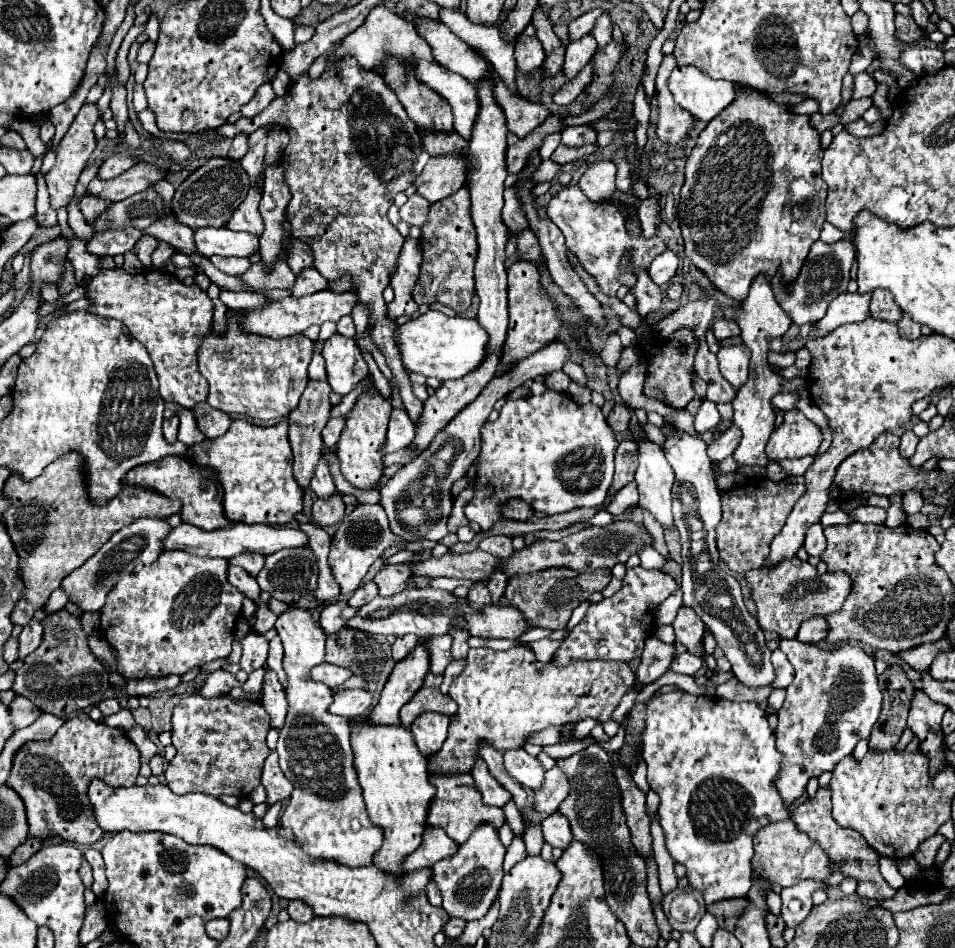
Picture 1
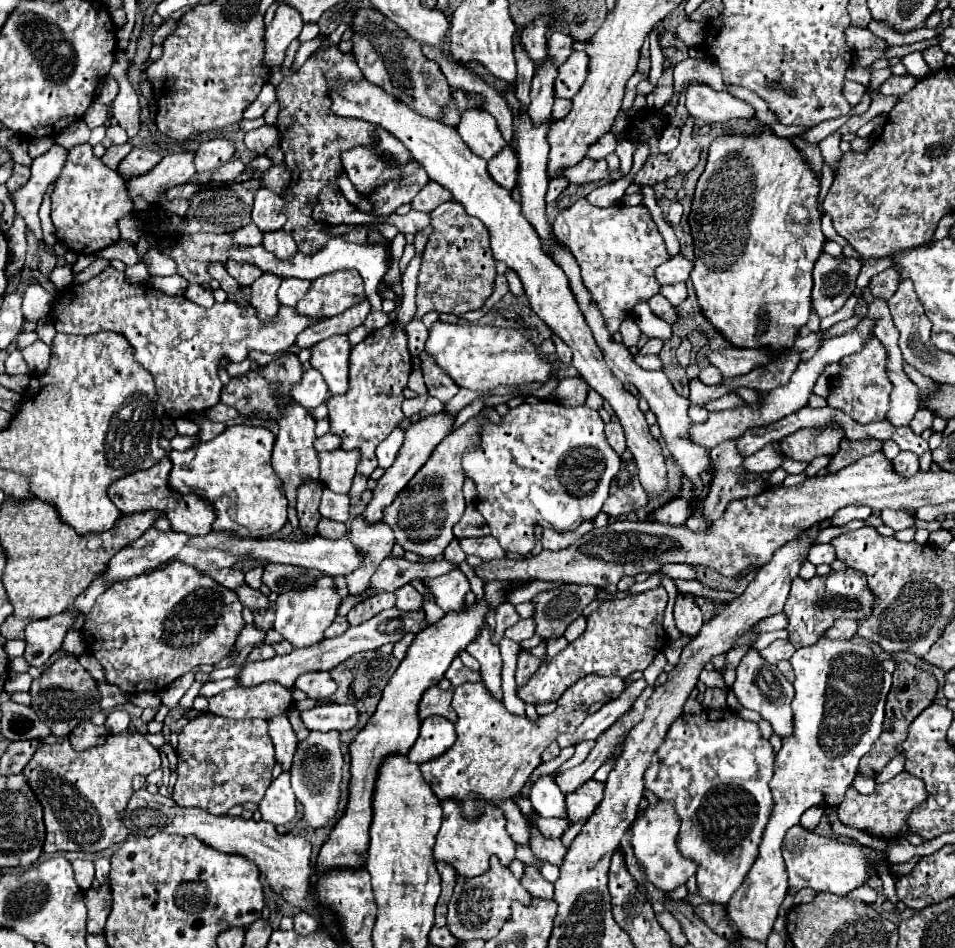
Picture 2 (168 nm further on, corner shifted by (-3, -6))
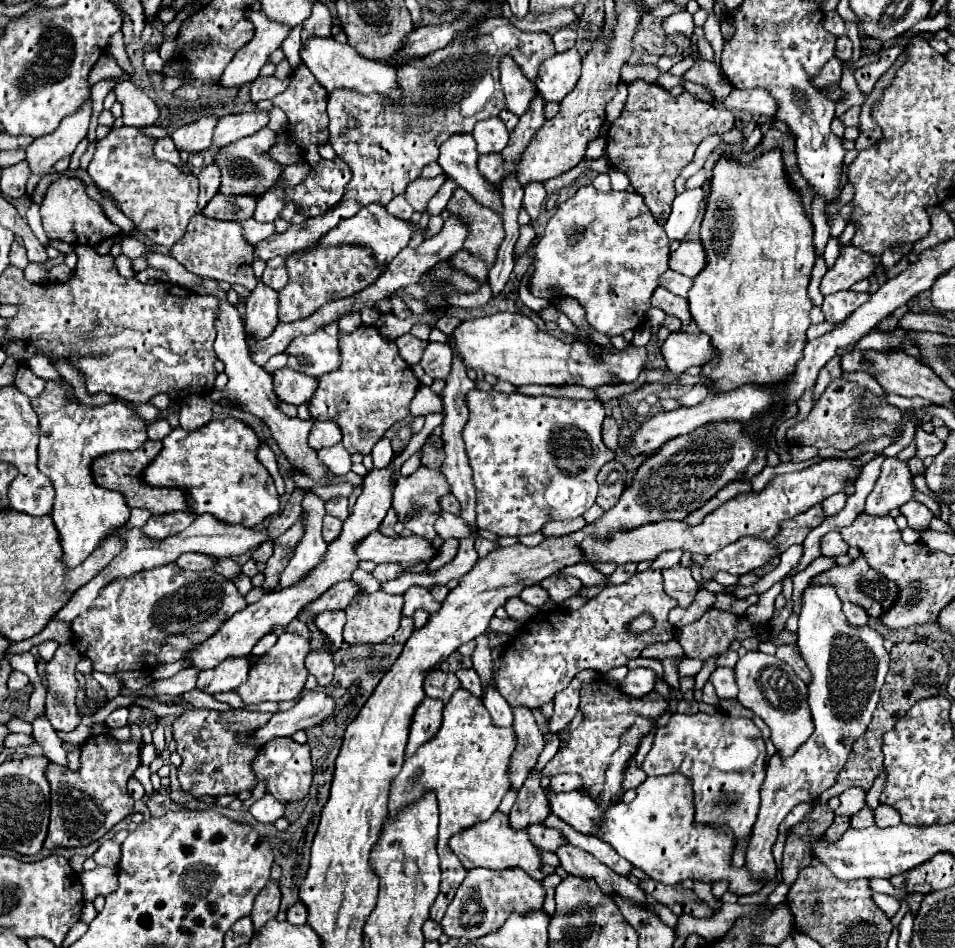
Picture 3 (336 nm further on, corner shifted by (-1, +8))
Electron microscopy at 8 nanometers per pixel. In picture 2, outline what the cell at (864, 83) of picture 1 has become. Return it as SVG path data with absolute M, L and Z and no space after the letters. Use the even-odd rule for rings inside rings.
M846 80L846 82L842 84L842 94L844 94L844 98L850 102L850 106L856 106L856 104L862 100L864 92L866 92L866 88L864 88L862 84L858 84L858 82Z

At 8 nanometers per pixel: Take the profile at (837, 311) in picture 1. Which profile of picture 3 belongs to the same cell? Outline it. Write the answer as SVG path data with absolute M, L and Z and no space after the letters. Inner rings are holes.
M670 332L662 346L662 356L666 366L680 376L690 366L702 366L716 354L710 338L706 334L686 334Z

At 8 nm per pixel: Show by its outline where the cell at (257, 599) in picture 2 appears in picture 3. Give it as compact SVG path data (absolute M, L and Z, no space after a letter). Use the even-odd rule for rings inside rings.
M218 558L218 564L216 564L214 570L218 574L222 574L224 578L228 578L228 580L234 580L242 572L242 568L240 568L240 564L236 560L220 560L220 558Z

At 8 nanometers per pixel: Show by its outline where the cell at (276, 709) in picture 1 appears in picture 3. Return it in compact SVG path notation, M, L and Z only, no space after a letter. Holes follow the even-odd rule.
M272 738L262 748L262 758L254 760L254 772L258 780L268 782L268 792L272 792L282 802L294 802L308 794L312 782L312 762L310 762L310 746L298 744L292 738Z

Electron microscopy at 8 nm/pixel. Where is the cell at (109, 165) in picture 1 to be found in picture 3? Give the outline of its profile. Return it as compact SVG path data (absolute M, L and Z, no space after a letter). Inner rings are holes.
M170 136L158 138L158 140L154 142L152 152L154 152L154 156L156 156L158 160L168 160L168 162L180 166L180 152L178 152L176 146L172 144L172 138L170 138Z

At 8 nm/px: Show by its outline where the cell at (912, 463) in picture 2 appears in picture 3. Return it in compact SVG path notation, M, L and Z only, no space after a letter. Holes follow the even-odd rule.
M898 456L886 458L882 464L880 478L874 486L874 490L866 498L864 512L872 516L884 516L892 508L900 508L900 504L906 504L914 498L914 484L912 484L912 472L908 468L908 460L900 460Z

